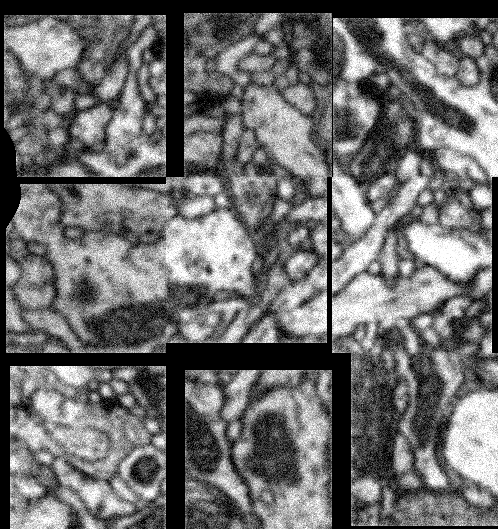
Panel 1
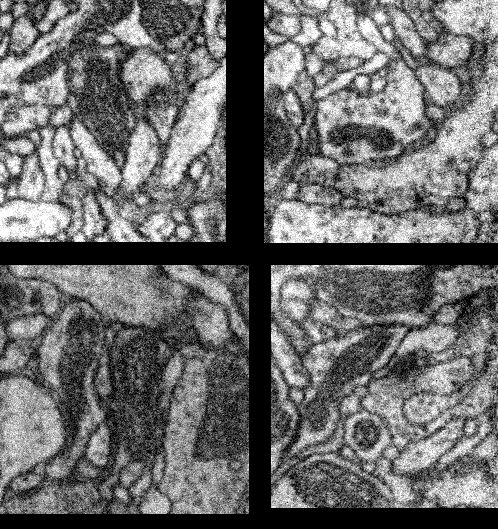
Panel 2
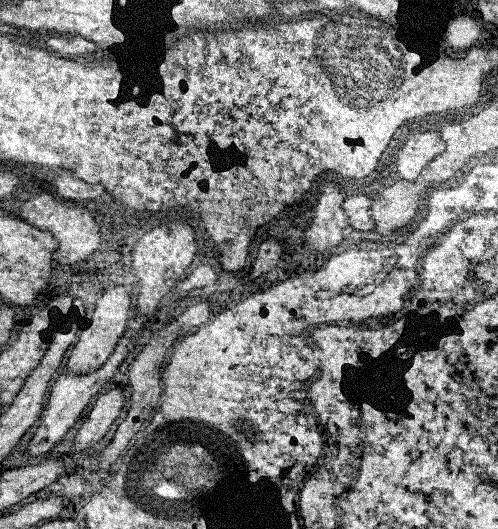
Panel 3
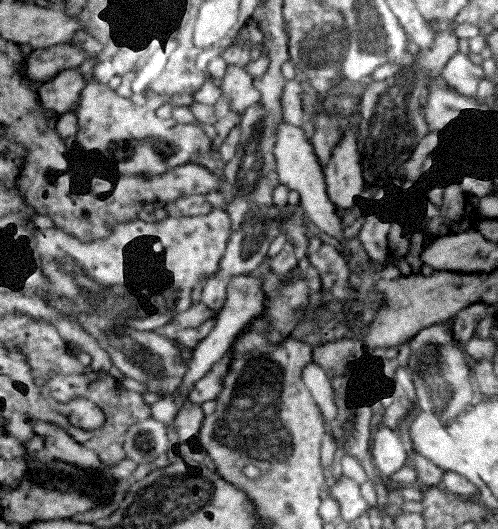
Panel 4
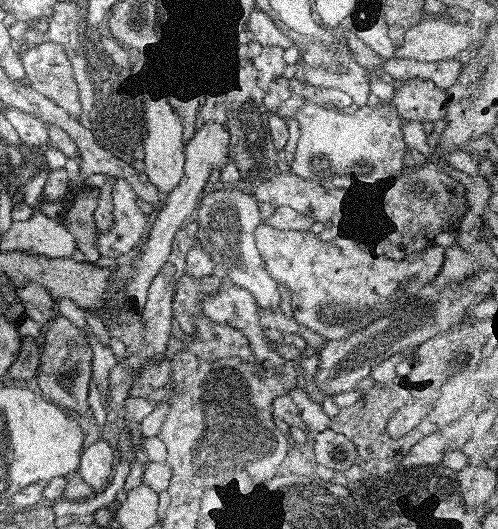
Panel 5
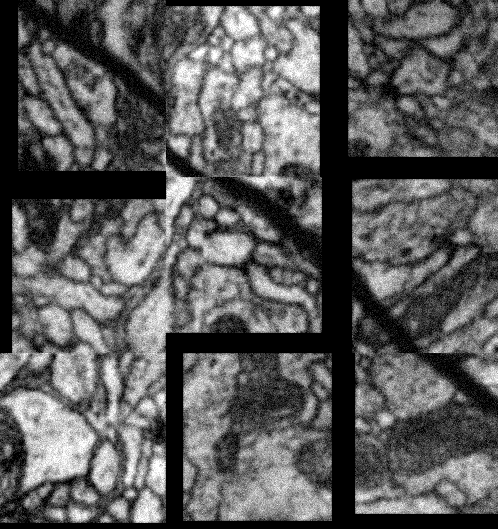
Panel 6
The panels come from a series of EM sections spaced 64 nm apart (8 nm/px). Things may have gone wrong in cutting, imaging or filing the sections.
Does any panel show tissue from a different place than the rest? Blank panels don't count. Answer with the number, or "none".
3

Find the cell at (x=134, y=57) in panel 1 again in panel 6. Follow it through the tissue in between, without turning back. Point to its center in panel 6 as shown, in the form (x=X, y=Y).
(x=361, y=134)

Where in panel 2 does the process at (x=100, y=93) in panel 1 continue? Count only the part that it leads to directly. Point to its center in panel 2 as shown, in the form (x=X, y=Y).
(x=404, y=27)

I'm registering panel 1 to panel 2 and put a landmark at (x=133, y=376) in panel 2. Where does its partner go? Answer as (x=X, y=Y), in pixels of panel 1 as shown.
(x=369, y=387)

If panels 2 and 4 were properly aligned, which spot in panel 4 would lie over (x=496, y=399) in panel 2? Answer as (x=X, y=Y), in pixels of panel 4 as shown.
(x=11, y=409)

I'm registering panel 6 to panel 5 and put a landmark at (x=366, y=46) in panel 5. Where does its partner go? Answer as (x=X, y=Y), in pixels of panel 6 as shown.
(x=370, y=19)

